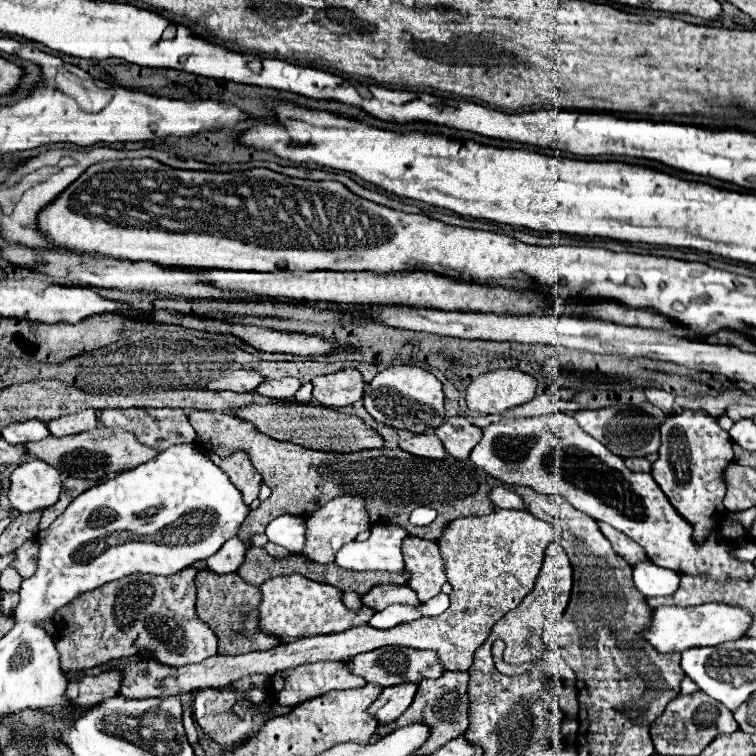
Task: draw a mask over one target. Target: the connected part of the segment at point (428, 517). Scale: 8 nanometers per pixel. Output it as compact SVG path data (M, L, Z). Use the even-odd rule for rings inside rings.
M420 506L416 508L409 518L409 522L417 526L429 525L437 516L437 512L429 507Z

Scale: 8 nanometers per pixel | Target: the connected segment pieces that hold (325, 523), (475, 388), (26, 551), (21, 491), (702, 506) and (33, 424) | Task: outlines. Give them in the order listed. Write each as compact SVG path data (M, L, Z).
M337 496L333 498L331 502L325 504L325 508L319 508L315 510L309 518L307 518L307 546L303 550L303 556L309 558L309 560L315 560L315 562L333 562L337 550L355 540L355 536L363 530L369 530L371 522L369 522L369 516L365 512L365 506L363 506L363 500L357 498L357 496Z
M493 370L479 374L467 386L467 406L481 414L503 414L505 410L525 404L535 396L535 376L521 370Z
M27 540L21 548L13 552L15 558L9 566L15 568L21 578L29 578L37 568L37 552L39 552L39 544L35 540Z
M41 460L19 464L9 482L9 502L19 512L49 508L61 492L61 474Z
M695 410L669 414L659 430L661 448L659 458L653 462L651 476L675 510L695 526L695 540L703 540L709 530L713 530L725 518L723 470L733 460L731 436L719 426L717 418Z
M25 420L25 422L9 424L1 434L7 436L7 440L13 444L23 444L23 442L47 438L49 428L47 428L47 422L43 420Z

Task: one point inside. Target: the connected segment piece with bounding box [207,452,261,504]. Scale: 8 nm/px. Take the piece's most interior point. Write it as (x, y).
(238, 467)

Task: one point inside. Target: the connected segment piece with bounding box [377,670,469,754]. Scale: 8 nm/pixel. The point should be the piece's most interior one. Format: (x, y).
(442, 703)

